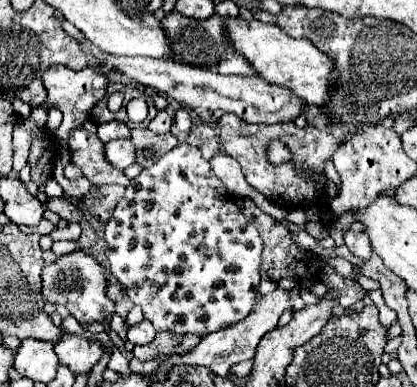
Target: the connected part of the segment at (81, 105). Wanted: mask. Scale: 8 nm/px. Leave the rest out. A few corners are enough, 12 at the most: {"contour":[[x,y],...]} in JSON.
{"contour":[[51,66],[43,72],[47,110],[57,108],[61,142],[89,120],[105,96],[95,68]]}

